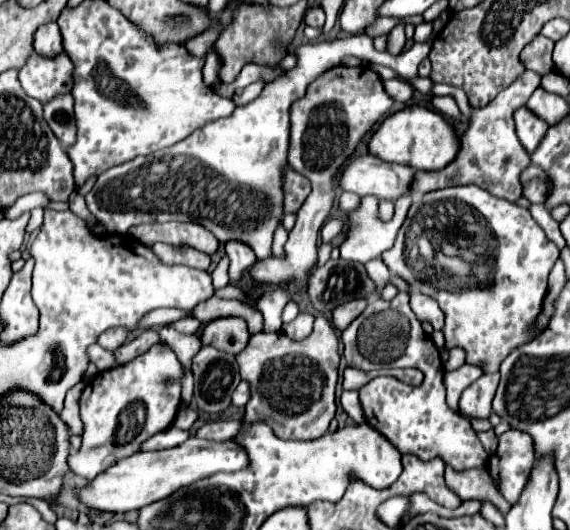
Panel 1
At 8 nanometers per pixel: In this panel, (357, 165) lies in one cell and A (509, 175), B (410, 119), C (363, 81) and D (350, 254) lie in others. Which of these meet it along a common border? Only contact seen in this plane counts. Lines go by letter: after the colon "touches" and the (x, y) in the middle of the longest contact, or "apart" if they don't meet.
A: touches (412, 180)
B: touches (392, 162)
C: touches (343, 167)
D: touches (372, 196)

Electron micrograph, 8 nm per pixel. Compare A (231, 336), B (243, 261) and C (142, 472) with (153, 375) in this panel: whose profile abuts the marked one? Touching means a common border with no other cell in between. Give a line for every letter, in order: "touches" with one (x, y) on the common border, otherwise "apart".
A: apart
B: apart
C: touches (112, 465)

